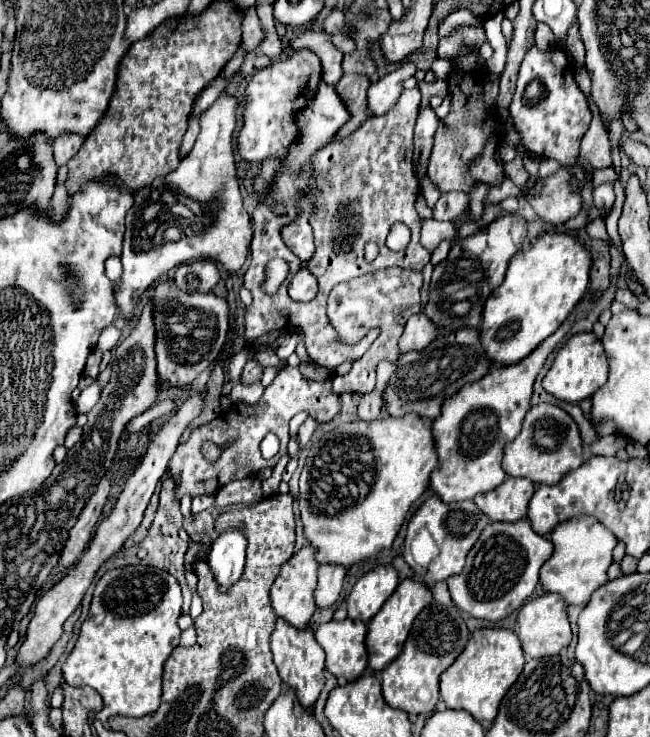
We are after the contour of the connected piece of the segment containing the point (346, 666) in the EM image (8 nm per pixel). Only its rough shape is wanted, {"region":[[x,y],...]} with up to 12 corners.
{"region":[[331,620],[315,630],[325,668],[347,682],[367,668],[367,626]]}

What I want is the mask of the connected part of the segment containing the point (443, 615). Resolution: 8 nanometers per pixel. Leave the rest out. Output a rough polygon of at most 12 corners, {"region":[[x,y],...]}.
{"region":[[435,582],[403,652],[381,670],[391,708],[427,714],[469,630]]}

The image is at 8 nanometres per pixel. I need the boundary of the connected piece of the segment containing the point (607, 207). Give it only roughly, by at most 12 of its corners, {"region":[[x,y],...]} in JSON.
{"region":[[601,184],[593,192],[595,208],[603,210],[603,220],[615,204],[613,184]]}

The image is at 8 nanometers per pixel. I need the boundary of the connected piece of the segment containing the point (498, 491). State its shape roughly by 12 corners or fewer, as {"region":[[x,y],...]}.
{"region":[[507,478],[477,494],[475,504],[493,522],[527,514],[535,484]]}

